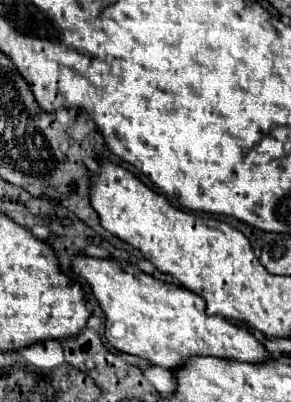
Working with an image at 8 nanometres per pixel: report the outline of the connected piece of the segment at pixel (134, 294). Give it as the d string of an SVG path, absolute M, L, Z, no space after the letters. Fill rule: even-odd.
M77 255L71 259L71 271L77 279L85 279L91 285L91 291L93 291L95 299L99 301L99 307L105 315L105 337L107 337L109 345L115 347L117 351L143 357L149 363L165 367L165 369L179 367L191 355L213 355L213 357L235 359L235 361L241 359L245 363L259 363L269 357L269 353L265 353L263 345L247 329L241 329L241 327L225 321L219 315L207 315L205 301L197 293L187 291L185 287L175 285L175 283L159 281L153 275L141 271L139 267L135 267L131 263L123 265L117 259L95 259L89 255Z

